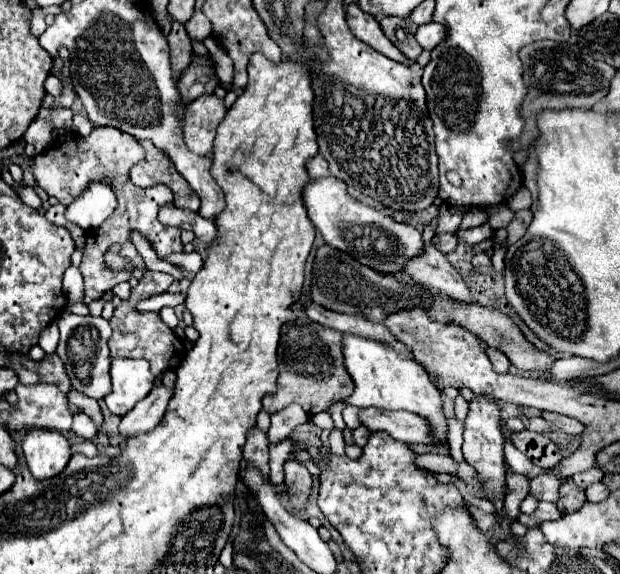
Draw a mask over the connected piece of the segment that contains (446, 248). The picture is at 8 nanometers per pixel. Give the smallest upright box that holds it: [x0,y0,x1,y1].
[432,234,458,252]

